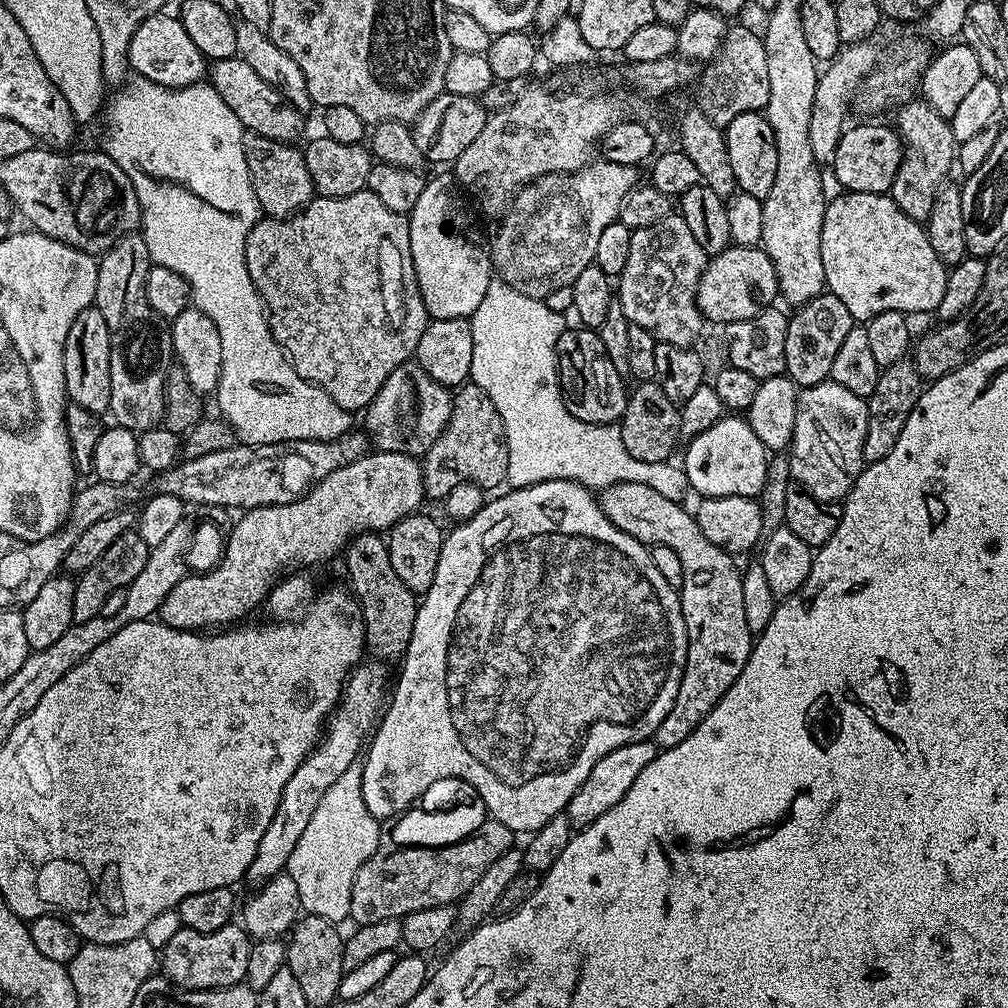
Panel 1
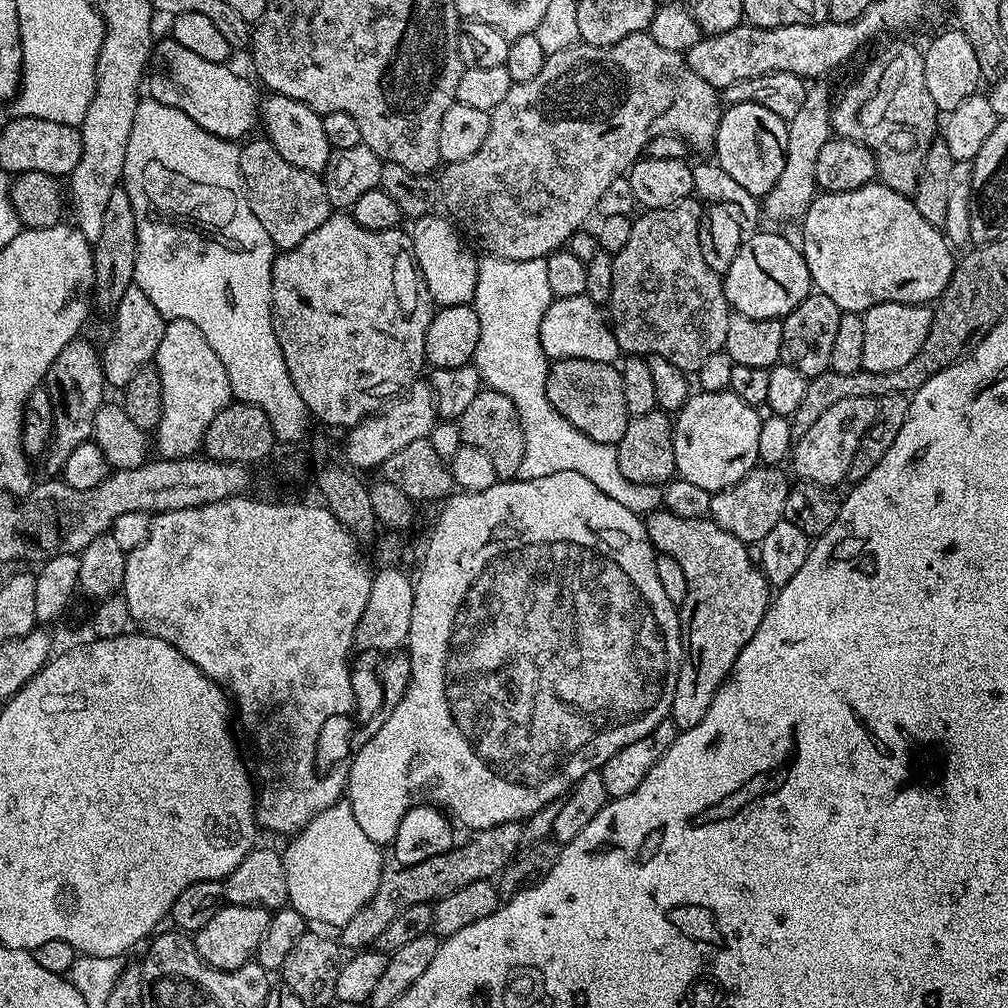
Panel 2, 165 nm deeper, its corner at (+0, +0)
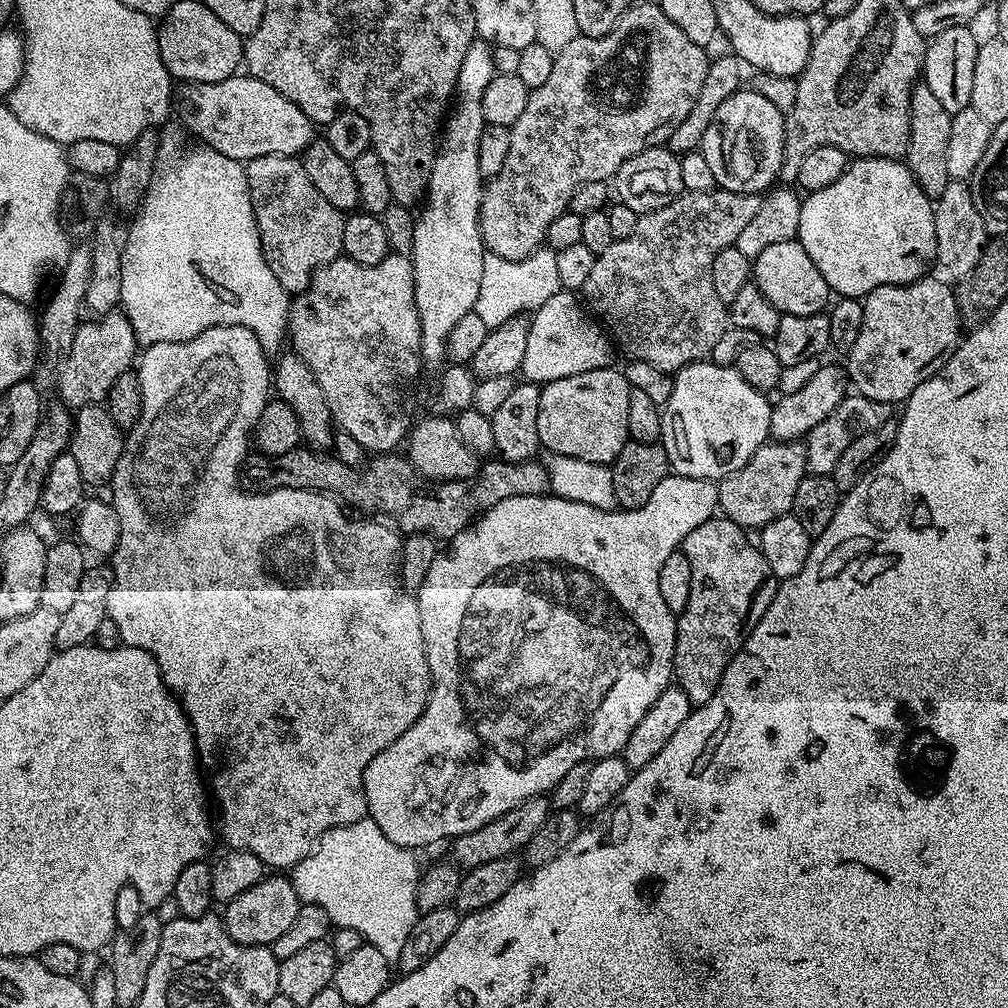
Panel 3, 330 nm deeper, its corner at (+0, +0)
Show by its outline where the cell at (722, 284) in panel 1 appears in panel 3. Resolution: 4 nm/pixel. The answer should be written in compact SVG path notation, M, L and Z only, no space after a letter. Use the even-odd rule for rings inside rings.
M797 239L777 242L762 250L762 254L754 257L752 280L774 302L776 309L785 316L790 314L818 314L829 307L830 289L826 278L822 278L818 266L810 262L810 254L800 245Z

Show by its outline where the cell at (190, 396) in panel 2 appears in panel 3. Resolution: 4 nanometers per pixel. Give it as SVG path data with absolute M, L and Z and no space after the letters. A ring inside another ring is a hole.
M223 324L223 325L222 325L222 326L214 326L214 327L213 327L213 328L211 328L211 329L210 329L210 330L202 330L202 334L198 334L198 335L197 335L197 336L195 336L195 337L194 337L194 338L190 338L190 339L189 339L189 340L183 340L183 341L182 341L182 342L158 342L158 343L157 343L157 344L150 344L150 345L147 345L147 347L145 347L145 348L144 348L144 349L143 349L143 351L141 351L141 352L140 352L140 353L139 353L139 356L138 356L138 375L139 375L139 377L140 377L140 385L141 385L141 386L142 386L142 414L141 414L141 415L140 415L140 417L139 417L139 418L138 418L138 422L137 422L137 423L136 423L136 425L134 425L134 427L132 427L132 428L130 428L130 429L127 429L127 432L126 432L126 439L125 439L125 442L124 442L124 450L123 450L123 452L122 452L122 454L121 454L121 457L120 457L120 458L118 458L118 464L117 464L117 466L116 466L116 467L115 467L115 468L114 468L114 472L113 472L113 476L112 476L112 481L111 481L111 483L110 483L110 489L112 489L112 496L110 496L110 503L111 503L111 506L112 506L112 507L113 507L113 508L114 508L114 510L115 510L115 511L116 511L116 512L117 512L117 516L118 516L118 524L119 524L119 525L120 525L120 526L121 526L121 532L120 532L120 537L119 537L119 538L118 538L118 542L117 542L117 548L116 548L116 549L114 549L114 550L113 550L113 552L112 552L112 554L111 554L111 555L110 555L110 561L112 561L112 568L111 568L111 567L110 567L110 577L111 577L111 583L112 583L112 585L111 585L111 588L110 588L110 590L109 590L109 600L108 600L108 613L107 613L107 619L110 619L110 620L112 620L112 621L113 621L113 622L114 622L114 626L118 626L118 634L119 634L119 635L120 635L120 642L121 642L121 645L124 645L124 646L127 646L127 647L129 647L129 648L137 648L137 649L138 649L138 650L146 650L146 651L147 651L147 652L149 652L149 654L150 654L150 655L152 655L152 657L154 657L154 658L155 658L155 660L156 660L156 661L157 661L157 662L158 662L158 666L159 666L159 667L160 667L160 673L161 673L161 674L162 674L162 678L163 678L163 679L164 679L164 684L165 684L165 686L167 686L167 687L168 687L168 688L169 688L169 690L170 690L170 691L171 691L171 693L172 693L172 695L173 695L173 696L175 696L175 697L176 697L176 699L177 699L177 700L179 700L179 701L180 701L180 704L181 704L181 706L182 706L182 707L183 707L183 708L184 708L184 713L186 713L186 714L187 714L187 716L188 716L188 724L189 724L189 725L190 725L190 726L191 726L191 727L192 727L192 737L194 737L194 739L195 739L195 740L196 740L196 755L197 755L197 757L198 757L198 759L199 759L199 761L200 761L200 767L201 767L201 769L203 769L203 771L204 771L204 772L205 772L205 773L206 773L206 784L207 784L207 787L208 787L208 788L209 788L209 789L210 789L210 796L211 796L211 799L212 799L212 796L213 796L213 798L214 798L214 799L216 799L216 808L215 808L215 804L214 804L214 812L215 812L215 815L216 815L216 812L217 812L217 814L218 814L218 815L220 815L220 824L219 824L219 820L218 820L218 836L219 836L219 839L220 839L220 836L221 836L221 838L222 838L222 839L224 839L224 840L225 840L225 842L226 842L226 843L228 843L228 845L227 845L227 847L228 847L228 848L229 848L229 849L232 849L232 850L235 850L235 851L238 851L238 852L249 852L249 853L250 853L250 854L254 854L254 858L258 858L258 859L259 859L259 860L261 860L261 861L262 861L262 863L264 863L264 864L265 864L265 866L267 866L267 867L268 867L268 868L269 868L269 869L272 869L272 870L291 870L291 869L292 869L292 868L293 868L293 866L294 866L294 865L295 865L295 864L297 864L297 863L298 863L298 862L302 862L302 858L306 858L306 857L307 857L307 856L308 856L308 855L309 855L309 854L311 854L311 852L312 852L312 851L313 851L313 850L314 850L314 849L315 849L315 848L316 848L316 843L317 843L317 842L319 842L319 840L320 840L320 839L321 839L321 838L322 838L322 837L323 837L323 836L324 836L324 835L326 835L326 833L328 833L328 831L330 831L330 830L331 830L331 828L337 828L337 827L338 827L338 826L346 826L346 825L347 825L347 824L349 824L349 823L350 823L350 822L358 822L358 821L359 821L359 820L363 820L363 819L365 819L365 817L367 817L367 815L368 815L368 807L367 807L367 806L366 806L366 794L365 794L365 793L364 793L364 771L365 771L365 770L366 770L366 766L370 766L370 762L371 762L371 761L372 761L372 760L373 760L373 759L374 759L374 758L375 758L375 757L376 757L376 756L377 756L377 754L378 754L378 753L379 753L379 752L381 752L381 751L382 751L382 750L386 750L386 746L390 746L390 745L391 745L391 744L393 744L393 742L395 742L395 740L397 740L397 739L398 739L398 738L402 738L402 734L406 734L406 730L410 730L410 726L414 726L414 722L418 722L418 718L419 718L419 717L420 717L420 715L421 715L421 714L422 714L422 713L424 713L424 708L425 708L425 706L426 706L426 705L427 705L427 704L428 704L428 693L429 693L429 692L431 692L431 690L432 690L432 675L431 675L431 674L430 674L430 670L429 670L429 669L428 669L428 655L427 655L427 654L426 654L426 650L425 650L425 649L424 649L424 635L423 635L423 634L422 634L422 622L421 622L421 621L420 621L420 605L419 605L419 603L418 603L418 600L417 600L417 597L416 597L416 596L415 596L415 595L413 595L413 593L412 593L412 592L411 592L411 591L408 591L408 590L402 590L402 581L401 581L401 578L400 578L400 550L401 550L401 547L402 547L402 536L401 536L401 533L400 533L400 532L399 532L399 531L397 531L397 529L396 529L396 528L395 528L395 527L393 527L393 525L392 525L392 524L391 524L391 523L388 523L388 522L385 522L385 521L384 521L384 520L383 520L383 519L380 519L380 518L364 518L364 519L360 519L360 520L364 520L364 521L360 521L360 520L351 520L351 518L350 518L350 517L348 517L348 516L347 516L347 514L348 514L348 515L349 515L349 513L348 513L348 512L347 512L347 511L345 511L345 509L344 509L344 508L343 508L343 507L342 507L342 504L341 504L341 501L339 501L339 500L337 500L337 499L336 499L336 497L334 497L334 496L330 496L330 495L328 495L328 493L327 493L327 492L311 492L311 491L310 491L310 490L290 490L290 489L289 489L289 488L279 488L279 489L278 489L278 490L274 490L274 491L273 491L273 492L270 492L270 493L267 493L267 494L249 494L249 493L248 493L248 492L247 492L247 491L245 491L245 489L244 489L244 488L243 488L243 487L242 487L242 465L243 465L243 464L244 464L244 463L245 463L245 461L247 461L247 460L248 460L248 459L249 459L249 456L250 456L250 451L249 451L249 452L248 452L248 442L249 442L249 446L250 446L250 441L251 441L251 440L252 440L252 439L253 439L253 436L254 436L254 433L255 433L255 431L256 431L256 424L257 424L257 423L258 423L258 422L259 422L259 420L260 420L260 416L261 416L261 414L262 414L262 413L263 413L263 408L264 408L264 407L266 407L266 406L267 406L267 404L268 404L268 401L269 401L269 399L270 399L270 356L269 356L269 353L267 353L267 352L265 352L265 350L264 350L264 348L263 348L263 346L261 346L261 344L260 344L260 339L258 339L258 338L257 338L257 337L256 337L256 336L255 336L255 335L254 335L254 333L252 333L252 332L251 332L251 331L250 331L250 329L249 329L249 328L247 328L247 327L246 327L246 326L234 326L234 325L233 325L233 324Z

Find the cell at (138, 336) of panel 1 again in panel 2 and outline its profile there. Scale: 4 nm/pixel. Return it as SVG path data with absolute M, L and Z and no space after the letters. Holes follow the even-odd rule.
M121 186L110 194L106 214L102 217L102 235L94 241L94 300L107 310L115 309L117 300L126 294L128 287L136 278L136 259L138 258L138 234L134 218L134 200L129 189Z

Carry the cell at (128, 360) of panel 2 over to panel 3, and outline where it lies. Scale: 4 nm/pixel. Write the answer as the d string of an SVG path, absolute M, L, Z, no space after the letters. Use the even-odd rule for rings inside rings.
M115 310L107 312L104 316L97 316L81 323L74 334L74 342L70 342L70 350L64 357L58 369L58 375L54 380L54 388L60 391L59 403L69 410L77 410L91 404L103 405L110 394L110 386L114 386L114 381L123 372L129 371L133 367L138 356L138 341L134 330L130 326L127 316L123 311Z

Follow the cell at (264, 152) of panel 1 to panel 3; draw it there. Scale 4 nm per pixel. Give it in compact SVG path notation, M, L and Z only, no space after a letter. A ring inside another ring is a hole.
M263 156L247 161L244 169L250 190L250 202L262 242L266 266L290 294L305 292L312 275L330 261L341 259L345 213L318 194L303 163L294 156Z

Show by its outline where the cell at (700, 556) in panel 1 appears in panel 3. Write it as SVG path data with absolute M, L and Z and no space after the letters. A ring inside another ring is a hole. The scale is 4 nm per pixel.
M713 518L702 522L702 526L694 526L694 530L686 534L682 545L682 551L690 562L690 602L686 602L676 622L672 667L675 687L684 691L693 706L705 704L714 698L714 690L718 690L718 682L722 682L726 666L730 666L734 654L738 654L744 645L745 638L754 630L754 626L758 626L762 614L766 614L778 587L776 575L770 570L759 547L753 541L752 544L748 541L748 536L749 533L734 522Z

